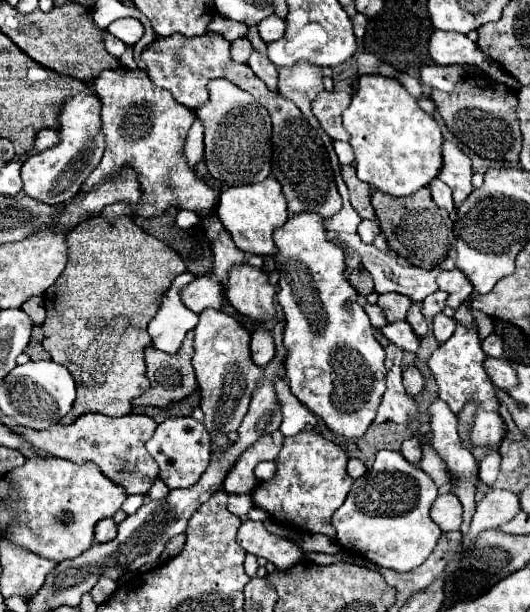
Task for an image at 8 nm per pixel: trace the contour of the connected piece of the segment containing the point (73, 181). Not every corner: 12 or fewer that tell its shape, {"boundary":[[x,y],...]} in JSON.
{"boundary":[[99,97],[59,115],[59,143],[21,163],[25,195],[75,197],[105,149]]}

